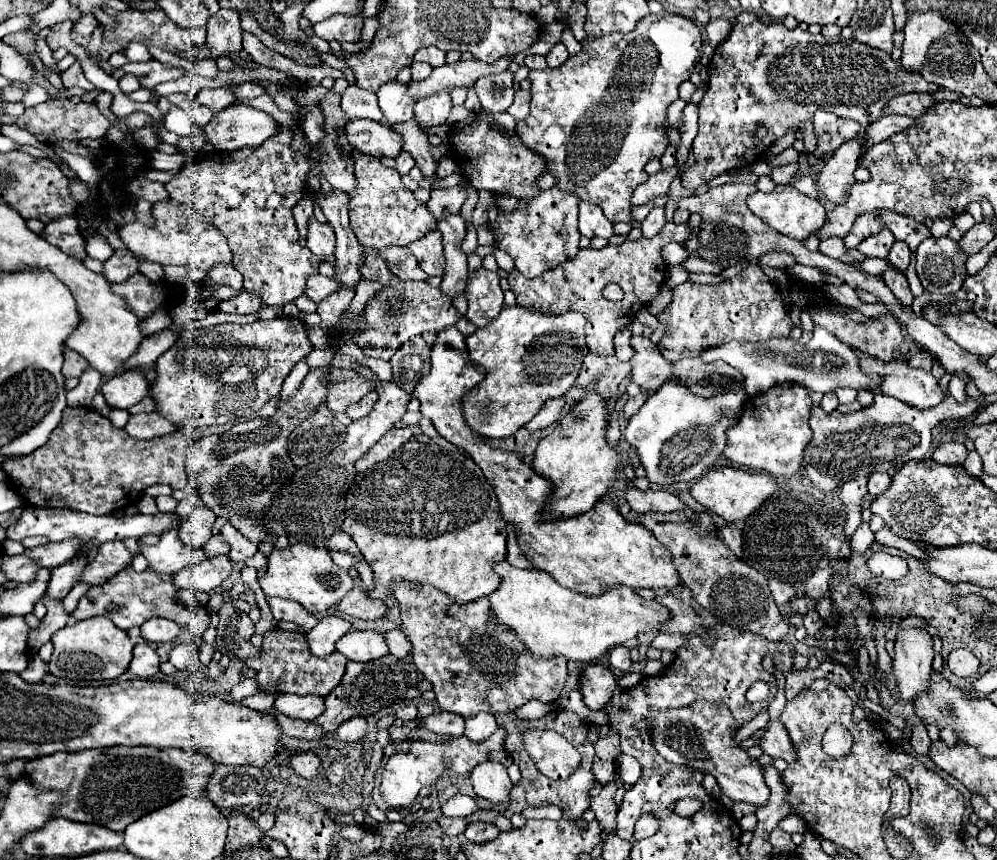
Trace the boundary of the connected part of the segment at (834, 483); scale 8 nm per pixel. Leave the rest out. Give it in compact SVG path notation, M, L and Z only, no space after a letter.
M947 372L940 379L944 385L946 399L926 411L912 409L894 397L876 393L876 399L870 407L864 407L856 413L824 413L818 405L814 405L812 413L812 441L804 449L804 469L808 471L810 481L822 491L836 491L842 483L850 481L852 477L870 475L874 471L890 471L900 469L908 461L922 461L930 449L930 431L942 421L958 421L962 417L972 415L980 403L972 397L966 403L956 403L948 395L946 387L951 380L951 373Z

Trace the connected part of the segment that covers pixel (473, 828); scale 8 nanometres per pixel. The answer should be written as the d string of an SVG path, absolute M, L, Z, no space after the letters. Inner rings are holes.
M474 821L466 827L464 831L464 837L472 843L486 843L486 841L492 841L498 837L498 827L492 825L492 823L484 823L484 821Z

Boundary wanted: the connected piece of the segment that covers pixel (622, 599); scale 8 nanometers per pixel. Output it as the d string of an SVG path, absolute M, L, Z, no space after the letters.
M506 560L498 563L498 574L504 581L500 589L490 595L490 623L514 631L532 655L544 659L564 655L568 661L590 663L640 633L660 629L660 625L672 617L658 601L646 601L624 585L612 585L602 595L590 597L558 585L544 571L518 569Z

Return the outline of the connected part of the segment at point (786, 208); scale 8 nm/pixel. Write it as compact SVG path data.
M778 185L772 193L762 193L756 191L752 197L748 197L748 209L762 219L766 225L770 225L772 229L776 229L782 235L788 235L792 239L806 239L810 237L814 231L818 231L824 221L826 221L826 209L818 199L810 199L804 193L800 193L796 187L792 185Z

